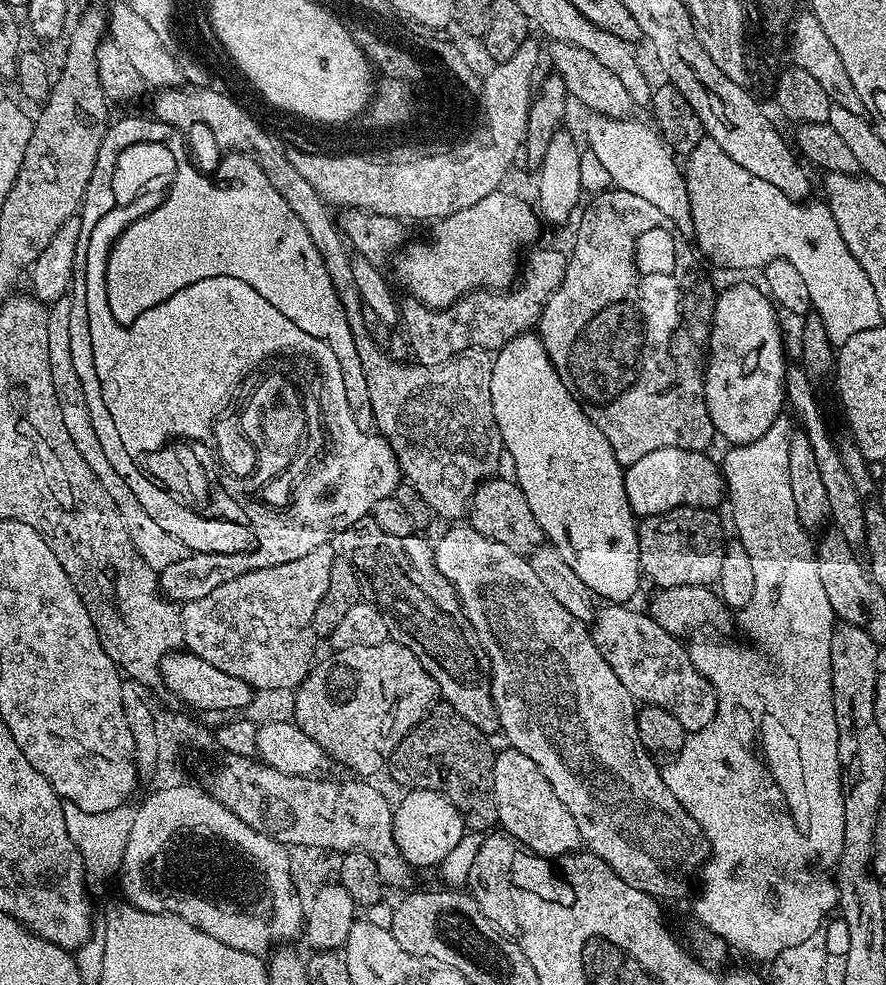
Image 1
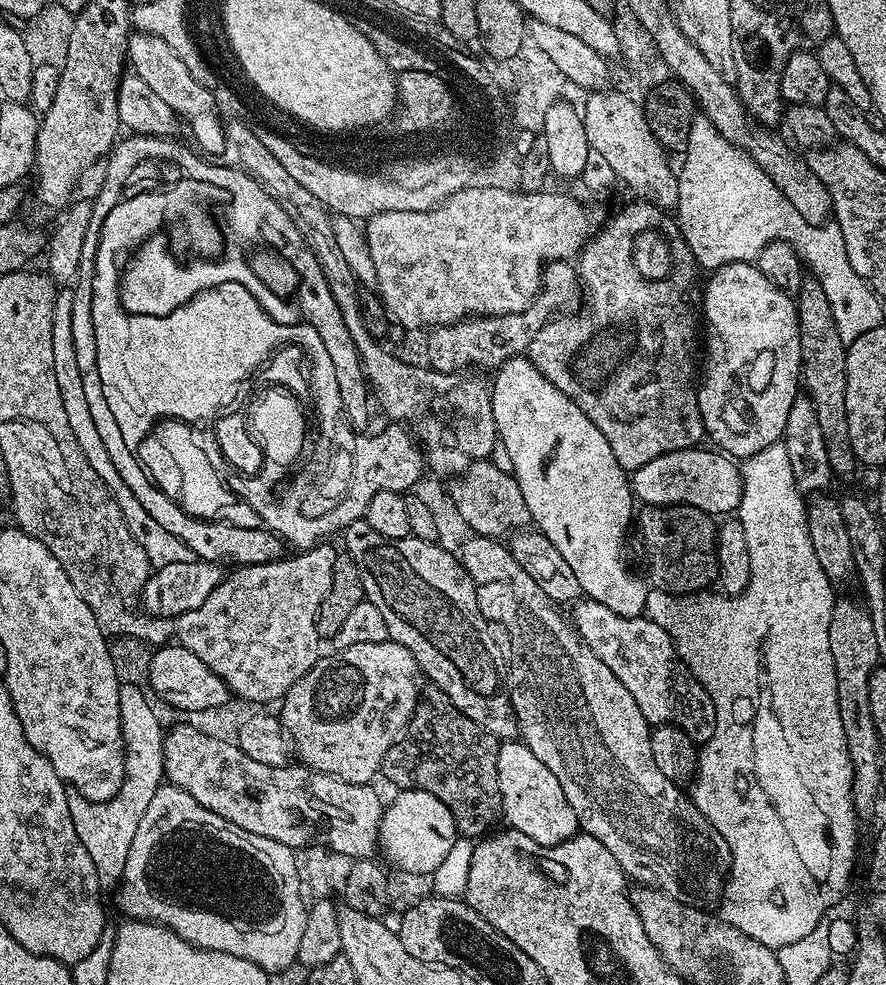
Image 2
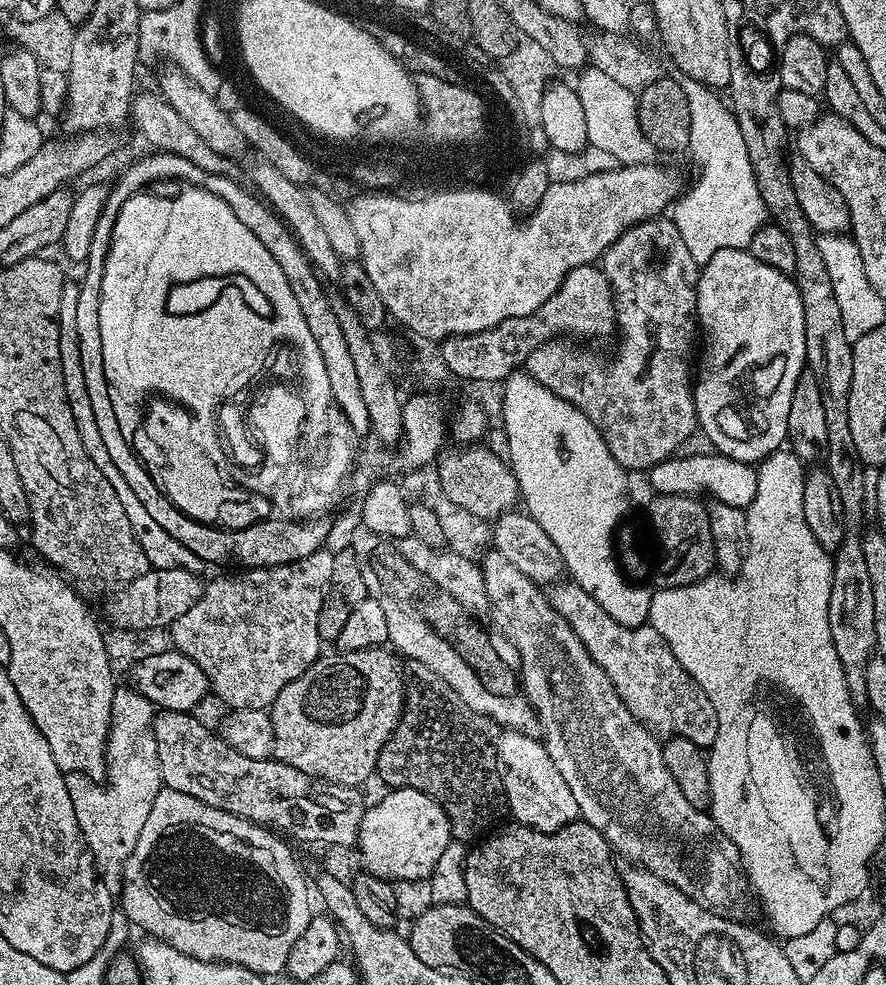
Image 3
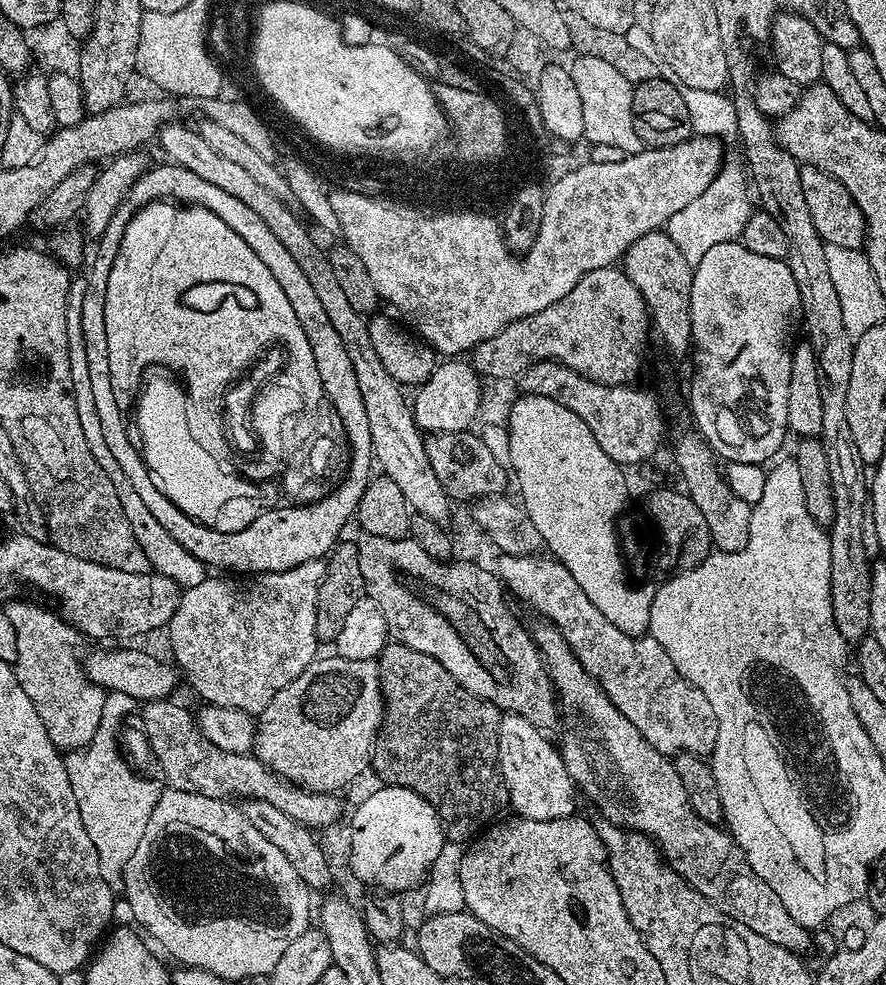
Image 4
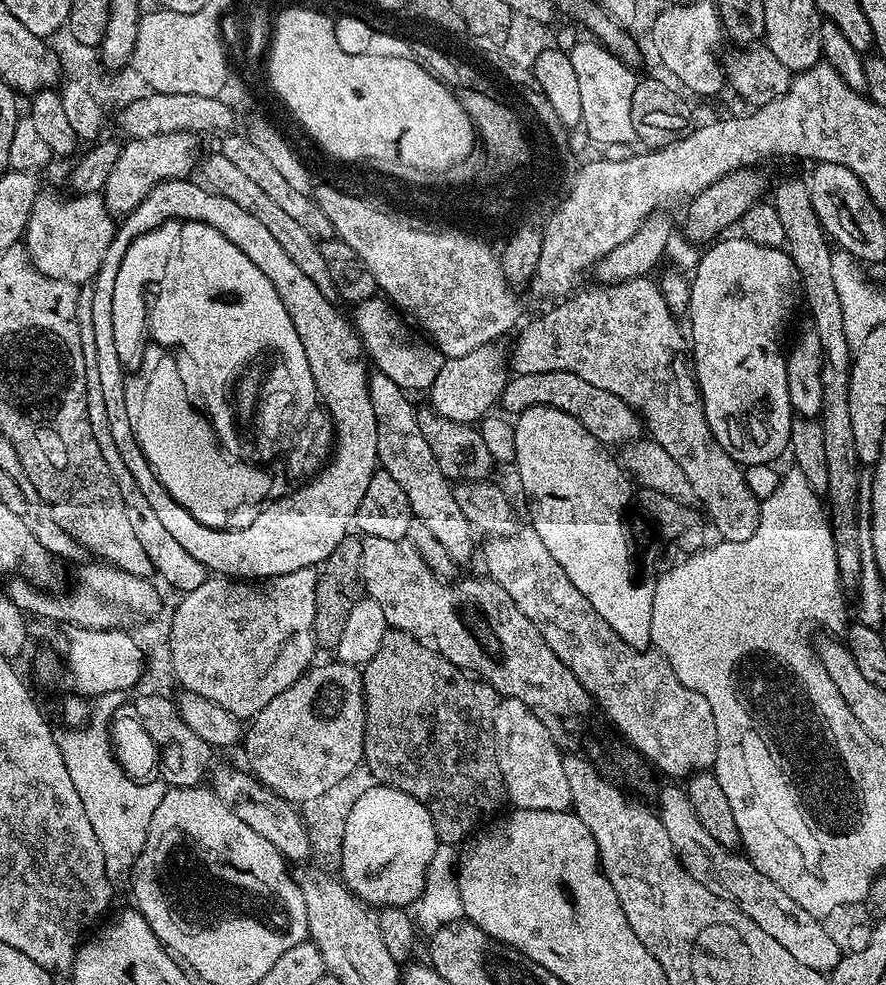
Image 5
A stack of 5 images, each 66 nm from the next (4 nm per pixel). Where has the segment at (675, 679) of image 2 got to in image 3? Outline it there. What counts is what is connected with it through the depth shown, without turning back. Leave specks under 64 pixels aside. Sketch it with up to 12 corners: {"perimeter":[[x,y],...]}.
{"perimeter":[[575,582],[548,601],[626,710],[703,750],[716,704],[649,623],[627,628]]}

